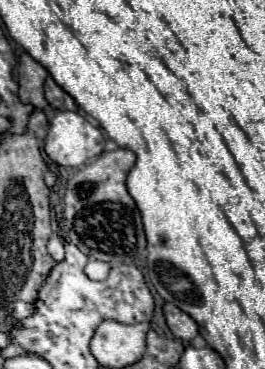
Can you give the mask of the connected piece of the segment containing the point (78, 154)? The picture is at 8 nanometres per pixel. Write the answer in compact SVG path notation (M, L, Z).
M60 111L54 115L44 151L64 167L78 167L104 151L104 133L76 111Z

